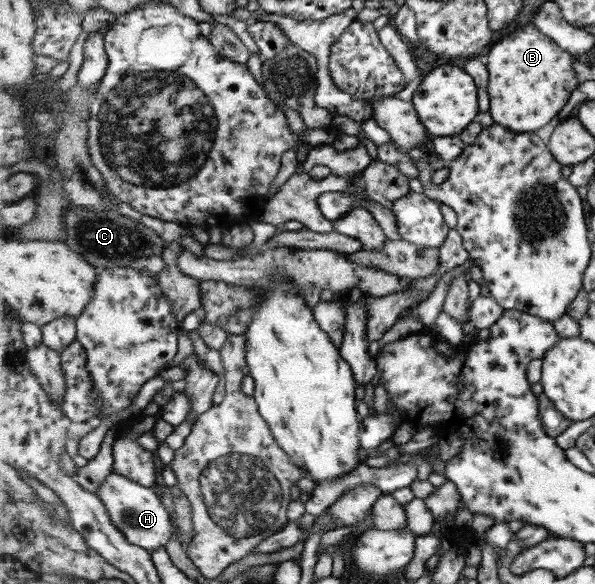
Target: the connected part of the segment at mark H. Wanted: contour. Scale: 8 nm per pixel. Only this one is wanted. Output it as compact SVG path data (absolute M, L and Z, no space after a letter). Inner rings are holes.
M113 473L97 493L107 504L115 525L120 526L123 533L126 533L127 537L134 542L134 545L153 551L166 548L171 543L171 539L175 535L173 518L169 513L169 507L163 503L163 499L153 491L153 488L145 487L125 475Z

